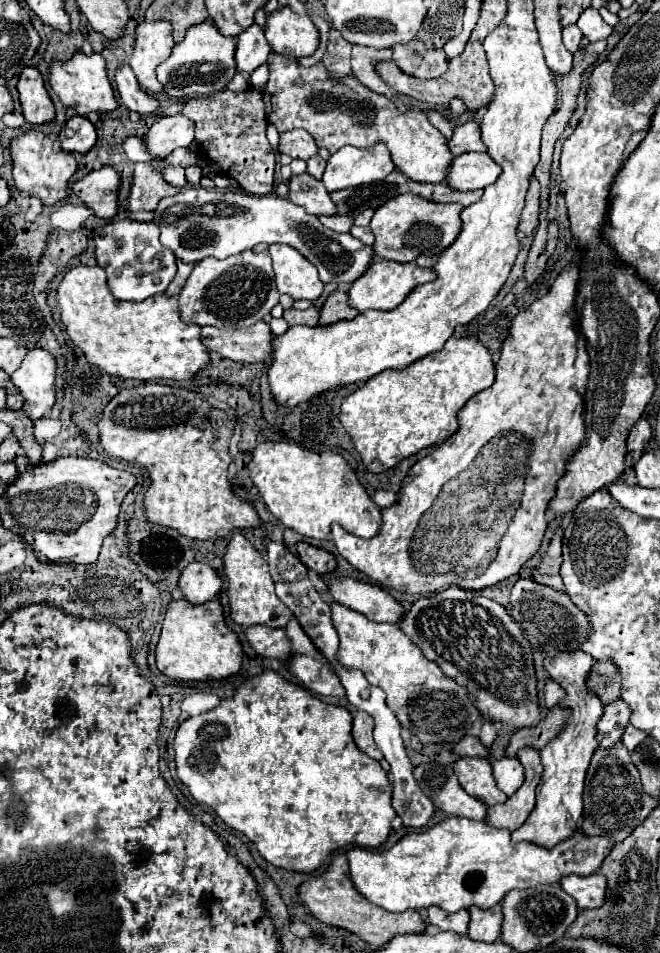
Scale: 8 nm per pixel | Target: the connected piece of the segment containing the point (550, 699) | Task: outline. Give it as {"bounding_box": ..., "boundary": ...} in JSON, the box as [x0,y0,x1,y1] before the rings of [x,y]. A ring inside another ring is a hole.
{"bounding_box":[544,676,564,708],"boundary":[[[550,676],[544,678],[544,704],[546,704],[546,708],[554,708],[562,696],[564,696],[562,686],[558,686]]]}

